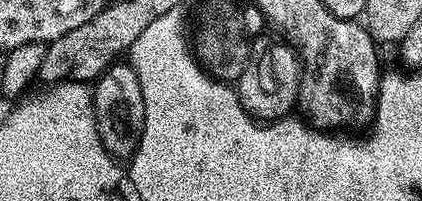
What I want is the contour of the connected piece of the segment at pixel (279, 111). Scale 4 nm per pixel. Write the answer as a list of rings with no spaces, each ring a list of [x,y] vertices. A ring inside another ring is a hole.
[[[259,37],[251,44],[251,59],[245,73],[237,80],[239,100],[251,115],[260,121],[274,121],[290,116],[299,103],[299,90],[303,84],[303,61],[290,42]]]

